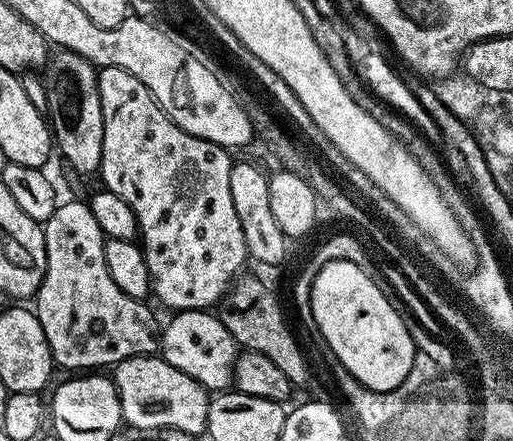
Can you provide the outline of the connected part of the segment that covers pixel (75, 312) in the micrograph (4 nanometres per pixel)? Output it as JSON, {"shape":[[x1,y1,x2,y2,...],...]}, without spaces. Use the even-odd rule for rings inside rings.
{"shape":[[60,201,53,216,49,216,42,227,45,236,45,276,33,299,33,309,45,332,54,365,71,370,67,372,91,372,103,368,99,366,114,367,127,358,154,355,161,346,160,327,155,327,154,320,147,318,146,301,125,296,125,292,113,284,113,276,109,276,103,251,105,235,97,224,97,216,93,216,90,205,86,201]]}

